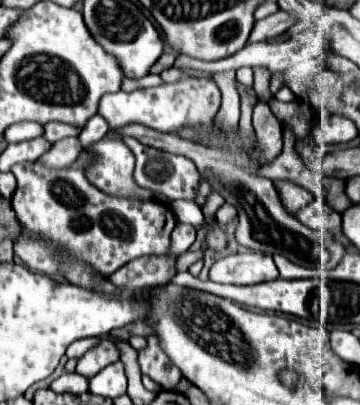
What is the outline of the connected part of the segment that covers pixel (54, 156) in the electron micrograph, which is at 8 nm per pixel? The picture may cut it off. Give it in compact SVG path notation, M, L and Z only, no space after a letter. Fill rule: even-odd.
M66 137L66 139L56 141L52 149L40 157L40 161L52 169L64 169L76 161L80 151L82 151L82 145L78 137Z

